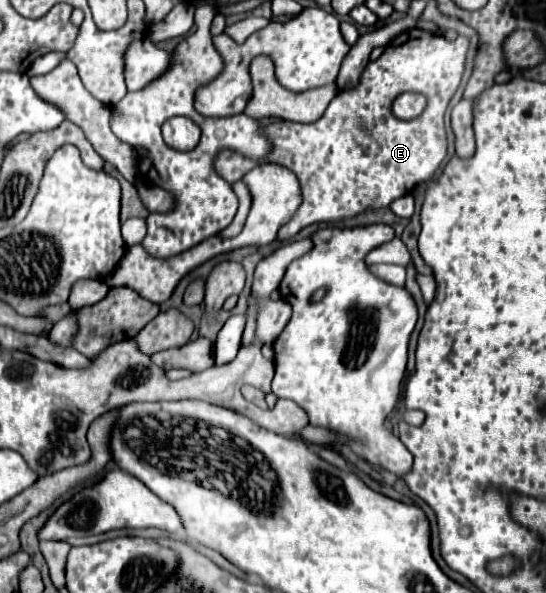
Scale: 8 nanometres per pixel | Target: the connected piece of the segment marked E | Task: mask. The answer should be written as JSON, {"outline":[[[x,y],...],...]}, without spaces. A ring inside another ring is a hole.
{"outline":[[[419,28],[405,30],[385,46],[383,54],[377,60],[367,64],[359,86],[355,90],[339,92],[329,102],[325,114],[317,122],[299,124],[279,120],[267,126],[267,136],[271,136],[273,150],[271,156],[267,156],[267,160],[263,162],[277,162],[293,168],[299,184],[303,186],[303,204],[299,206],[299,212],[293,216],[293,220],[289,220],[289,224],[279,230],[279,240],[291,240],[299,230],[309,224],[341,222],[369,210],[389,208],[393,200],[409,194],[417,184],[429,182],[435,176],[447,156],[445,110],[461,84],[467,48],[469,38],[461,34],[455,40],[447,40],[445,36]],[[401,92],[421,92],[427,98],[427,108],[421,116],[403,122],[391,114],[391,102]]]}

